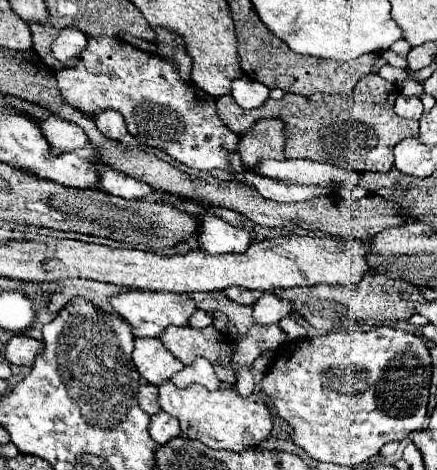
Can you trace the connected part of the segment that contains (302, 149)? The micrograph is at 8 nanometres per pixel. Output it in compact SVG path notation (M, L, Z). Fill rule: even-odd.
M369 75L363 77L357 87L351 93L345 95L327 95L327 93L313 93L311 97L297 95L297 93L287 93L283 99L267 99L265 105L257 109L241 109L231 95L223 95L217 99L217 115L221 121L237 135L245 135L259 119L281 119L285 123L285 155L289 159L311 159L311 161L325 161L331 165L337 165L341 169L349 171L389 171L393 165L393 145L409 135L417 135L419 123L401 119L393 113L393 101L397 97L397 85L385 81L379 75Z

